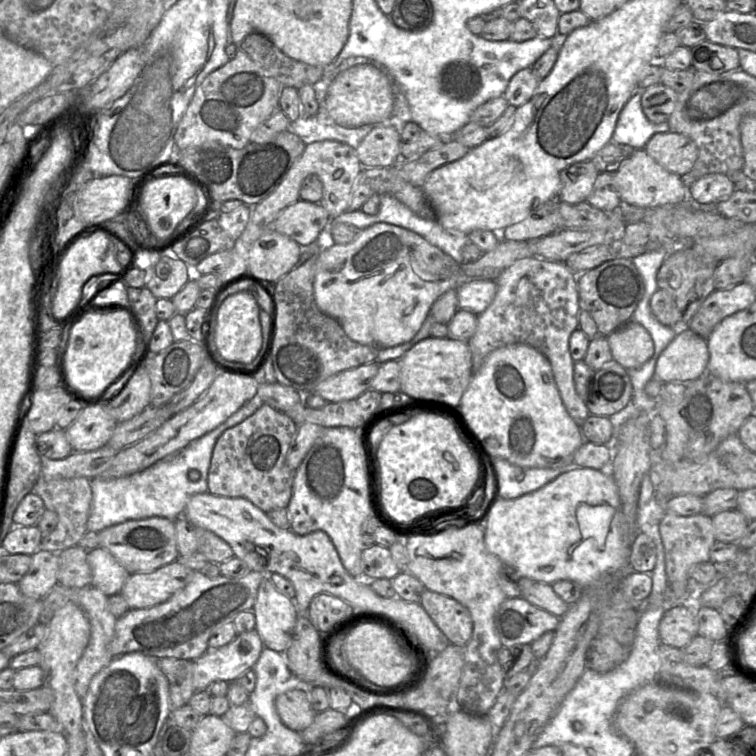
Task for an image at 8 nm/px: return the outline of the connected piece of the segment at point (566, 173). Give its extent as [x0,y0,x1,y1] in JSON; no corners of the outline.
[558,161,599,204]

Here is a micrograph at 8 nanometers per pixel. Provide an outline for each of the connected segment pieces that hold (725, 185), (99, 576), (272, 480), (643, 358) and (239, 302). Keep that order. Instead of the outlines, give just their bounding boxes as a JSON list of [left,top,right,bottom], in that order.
[[688,173,737,205],[87,547,131,596],[208,404,298,513],[605,320,653,369],[214,289,262,366]]

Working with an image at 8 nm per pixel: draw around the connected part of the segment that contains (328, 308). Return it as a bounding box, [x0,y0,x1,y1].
[314,223,533,349]

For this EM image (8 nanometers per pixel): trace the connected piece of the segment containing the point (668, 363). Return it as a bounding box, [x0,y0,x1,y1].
[654,327,709,383]

